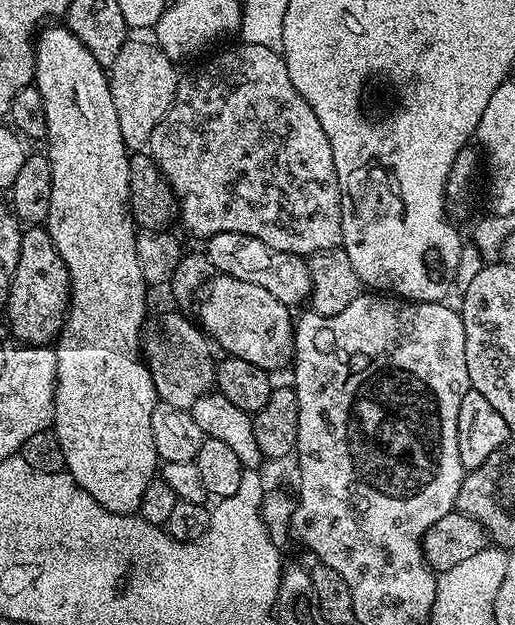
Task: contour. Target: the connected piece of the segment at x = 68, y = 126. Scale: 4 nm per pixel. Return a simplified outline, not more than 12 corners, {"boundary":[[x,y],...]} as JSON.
{"boundary":[[35,45],[65,470],[134,515],[161,460],[129,152],[108,72]]}

